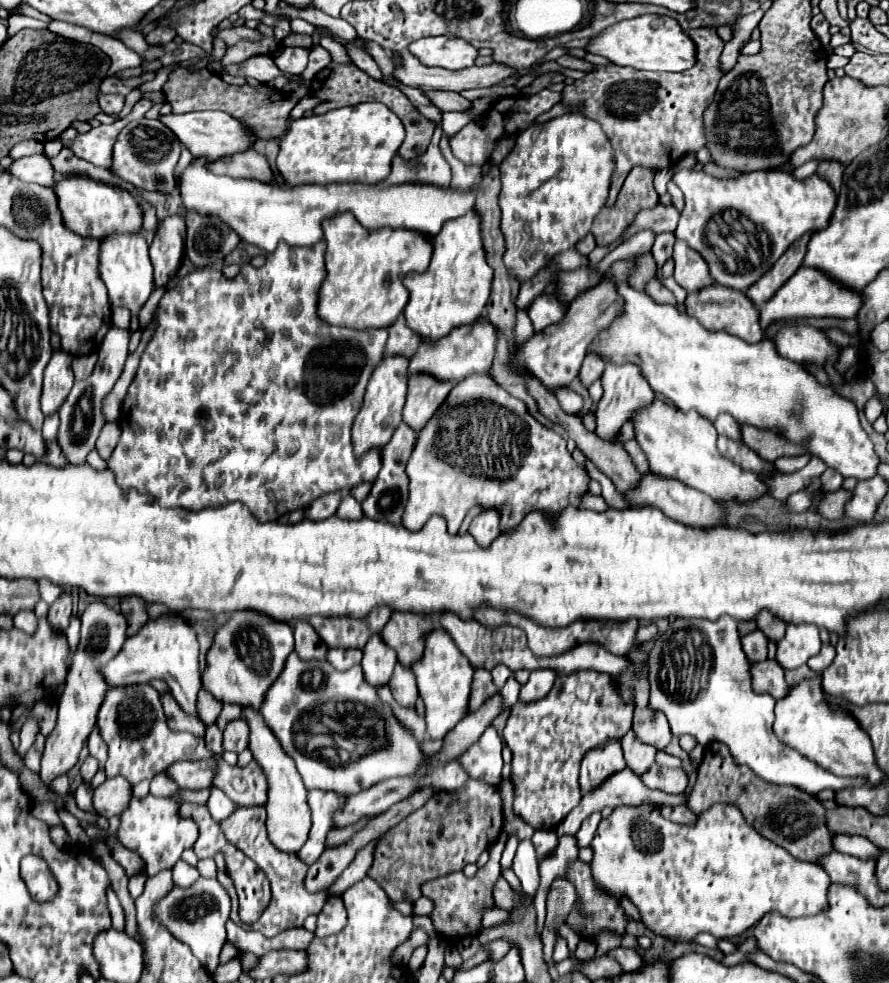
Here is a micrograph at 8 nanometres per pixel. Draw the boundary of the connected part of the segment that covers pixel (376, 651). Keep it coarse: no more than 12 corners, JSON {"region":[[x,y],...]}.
{"region":[[380,637],[366,643],[362,669],[374,687],[392,677],[396,653]]}

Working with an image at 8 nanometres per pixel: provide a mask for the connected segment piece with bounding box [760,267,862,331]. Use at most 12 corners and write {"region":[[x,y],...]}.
{"region":[[800,267],[760,309],[760,327],[802,317],[852,319],[860,291]]}

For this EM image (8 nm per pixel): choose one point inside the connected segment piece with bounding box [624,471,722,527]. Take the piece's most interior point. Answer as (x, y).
(679, 501)

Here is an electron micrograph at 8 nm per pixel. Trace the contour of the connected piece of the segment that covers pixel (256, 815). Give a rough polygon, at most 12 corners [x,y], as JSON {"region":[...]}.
{"region":[[236,807],[220,829],[268,875],[272,901],[240,927],[274,937],[320,913],[310,865],[266,841],[266,811]]}

